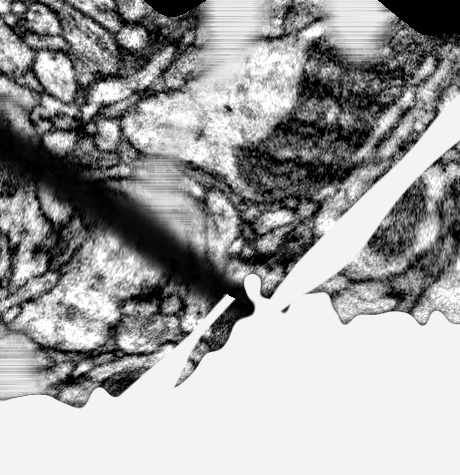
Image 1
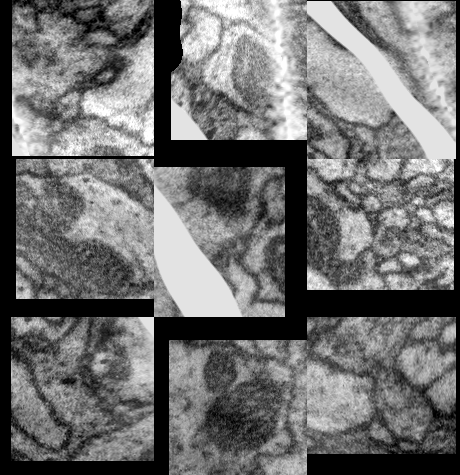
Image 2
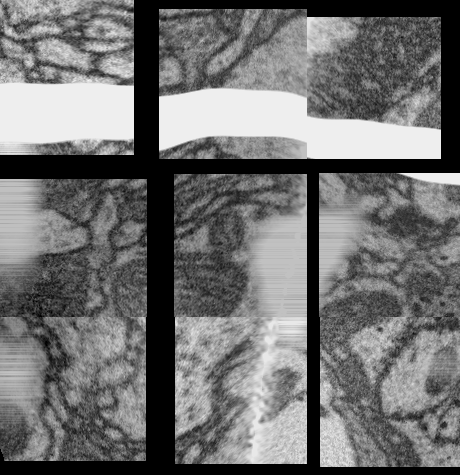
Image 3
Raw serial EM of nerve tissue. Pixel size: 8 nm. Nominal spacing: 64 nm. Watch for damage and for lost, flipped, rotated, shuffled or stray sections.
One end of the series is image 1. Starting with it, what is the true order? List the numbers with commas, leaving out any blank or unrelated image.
1, 3, 2

